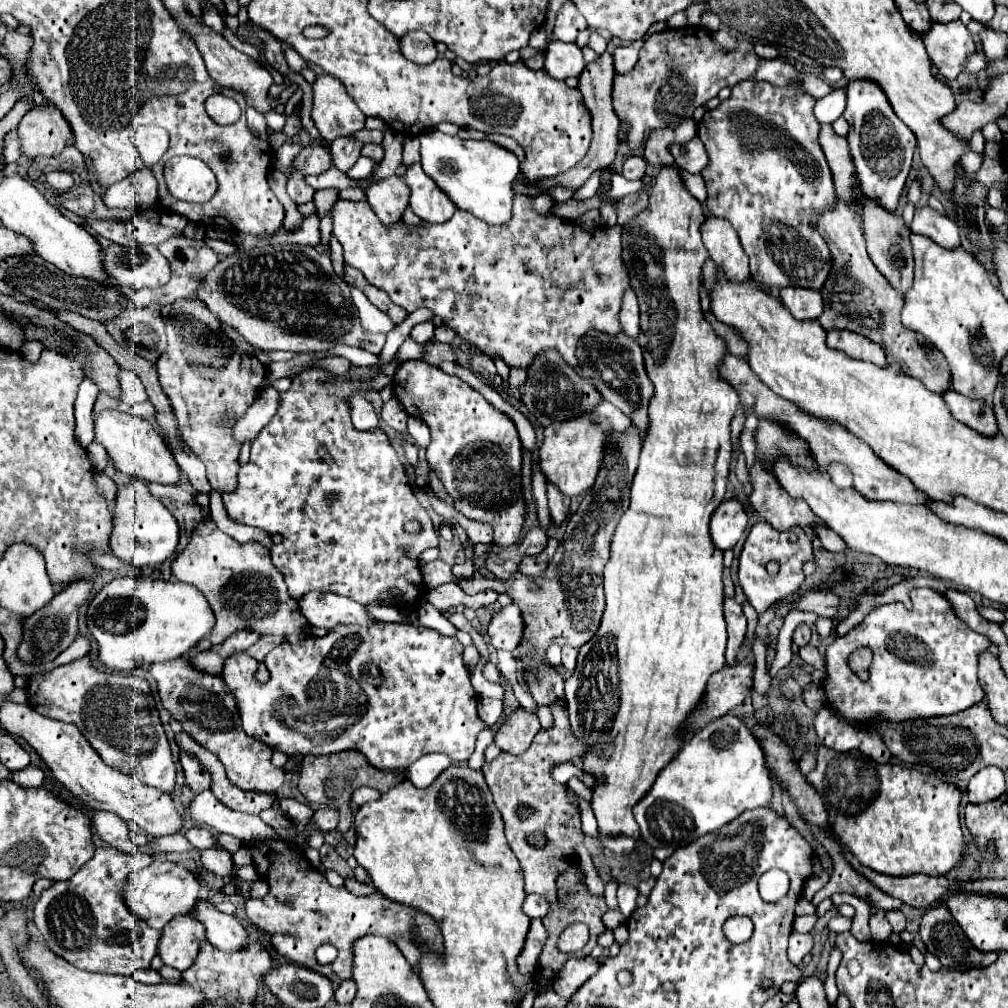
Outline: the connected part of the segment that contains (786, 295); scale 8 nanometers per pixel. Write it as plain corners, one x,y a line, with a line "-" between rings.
789,286
781,290
781,302
797,320
815,320
823,314
823,300
817,290

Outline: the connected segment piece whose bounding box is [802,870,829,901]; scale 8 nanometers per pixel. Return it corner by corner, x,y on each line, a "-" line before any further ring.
823,870
821,876
811,877
805,882
805,886
802,891
802,896
811,901
813,896
829,881
828,873

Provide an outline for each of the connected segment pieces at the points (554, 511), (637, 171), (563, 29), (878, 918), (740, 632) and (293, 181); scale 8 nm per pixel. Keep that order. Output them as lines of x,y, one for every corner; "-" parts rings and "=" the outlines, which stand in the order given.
549,486
549,488
547,488
547,494
549,494
549,512
551,512
551,520
553,520
555,526
561,526
561,524
567,520
571,500
565,498
565,496
559,496
561,492
559,492
555,486
=
629,156
623,166
623,176
627,180
641,180
645,176
645,170
647,170
647,162
641,156
=
565,2
565,6
559,10
555,28
553,28
553,38
561,42
575,42
577,34
587,28
585,18
577,12
577,8
571,2
=
877,910
875,916
871,916
869,928
871,928
871,936
875,942
885,942
891,934
891,924
887,922
885,912
881,912
881,910
=
725,596
725,622
727,622
727,634
729,634
727,662
733,662
739,646
743,644
747,620
743,616
743,610
741,610
739,602
735,602
735,598
729,598
729,596
=
295,164
291,166
291,176
287,180
286,190
295,204
311,202
315,194
315,190
305,182
305,174
299,168
295,168

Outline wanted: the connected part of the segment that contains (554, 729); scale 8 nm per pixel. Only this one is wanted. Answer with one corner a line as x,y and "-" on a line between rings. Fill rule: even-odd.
565,700
555,702
555,706
551,706
551,712
553,712
553,726
549,730
541,728
537,732
533,744
529,746
529,750
525,750
519,756
501,752
499,758
495,758
489,764
483,764
483,768
481,768
485,782
493,794
493,802
495,802
497,810
501,812
509,846
521,862
527,894
539,894
539,896
547,898
547,902
549,902
549,912
543,918
543,926
545,926
549,938
539,954
539,966
537,966
539,978
543,978
547,982
559,974
559,970
565,966
565,962
569,958
581,958
581,956
591,954
591,950
597,946
597,936
605,930
601,916
607,910
605,898
595,896
587,888
587,884
581,880
585,876
585,872
583,872
581,864
575,860
575,856
577,856
575,848
581,844
579,806
569,800
567,784
555,782
553,774
551,774
553,766
573,764
577,758
583,758
587,754
587,746
581,744
579,738
575,738
575,734
571,734
571,724
569,724
569,718
565,712
-
519,804
529,804
531,808
535,808
535,814
531,814
527,820
517,820
515,810
-
535,830
543,830
547,834
549,846
545,850
535,850
533,846
525,844
525,834
535,832
-
571,922
587,924
591,938
583,950
575,952
575,954
561,954
561,952
557,952
557,938
563,932
563,928

